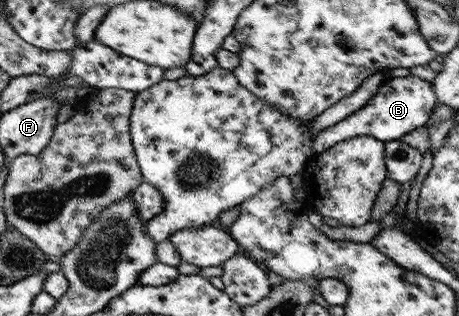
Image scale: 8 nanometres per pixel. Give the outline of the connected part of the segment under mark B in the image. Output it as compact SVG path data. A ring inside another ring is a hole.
M409 74L405 77L389 77L373 94L373 97L357 111L350 113L342 121L335 123L317 133L311 143L311 153L319 154L325 149L336 145L338 141L353 139L353 137L373 137L382 142L397 140L409 131L415 131L426 126L431 113L435 109L435 94L432 84Z

